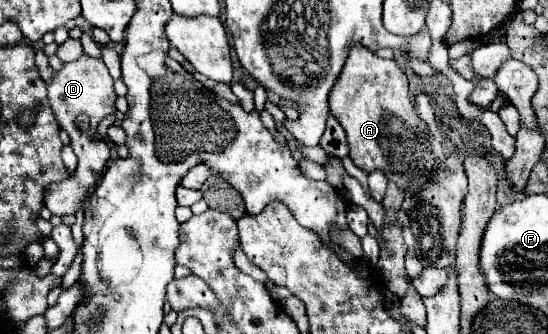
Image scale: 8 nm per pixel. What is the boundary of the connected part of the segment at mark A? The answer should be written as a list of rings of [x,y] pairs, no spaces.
[[[354,45],[350,49],[350,55],[346,59],[346,65],[342,73],[338,75],[330,95],[328,95],[328,107],[330,113],[338,119],[338,123],[346,131],[346,139],[350,145],[350,157],[352,161],[366,173],[370,171],[384,171],[386,177],[398,177],[398,185],[410,193],[412,189],[418,189],[418,185],[424,181],[424,173],[438,167],[438,161],[444,159],[444,155],[434,155],[426,133],[418,127],[420,117],[414,113],[414,107],[410,103],[410,91],[408,91],[408,79],[402,67],[396,59],[382,59],[364,45]]]

